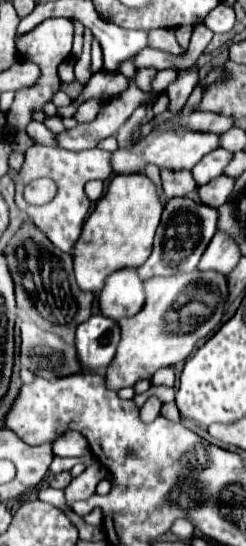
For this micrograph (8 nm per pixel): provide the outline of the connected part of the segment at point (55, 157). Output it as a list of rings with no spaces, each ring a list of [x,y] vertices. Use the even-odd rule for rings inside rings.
[[[34,144],[32,148],[26,150],[24,156],[26,156],[24,166],[16,174],[16,204],[20,210],[24,210],[32,218],[32,222],[50,238],[50,242],[56,248],[60,248],[62,252],[72,252],[74,244],[80,238],[86,214],[90,210],[90,200],[84,194],[84,184],[88,180],[106,180],[112,174],[110,152],[100,150],[100,148],[82,150],[82,152],[68,152],[62,148],[48,148],[48,146]],[[36,178],[52,178],[58,186],[54,200],[50,200],[48,204],[34,206],[24,200],[24,194],[22,194],[24,188]]]

